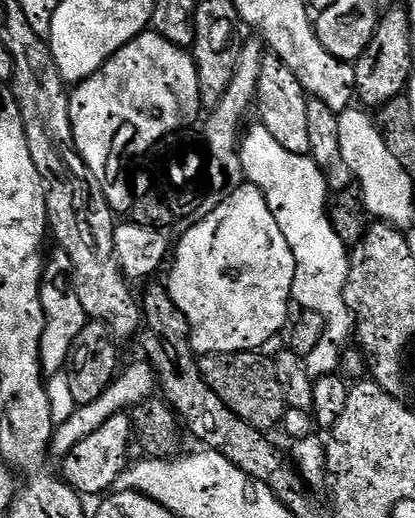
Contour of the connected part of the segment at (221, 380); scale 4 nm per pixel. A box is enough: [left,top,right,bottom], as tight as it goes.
[199,352,286,431]

